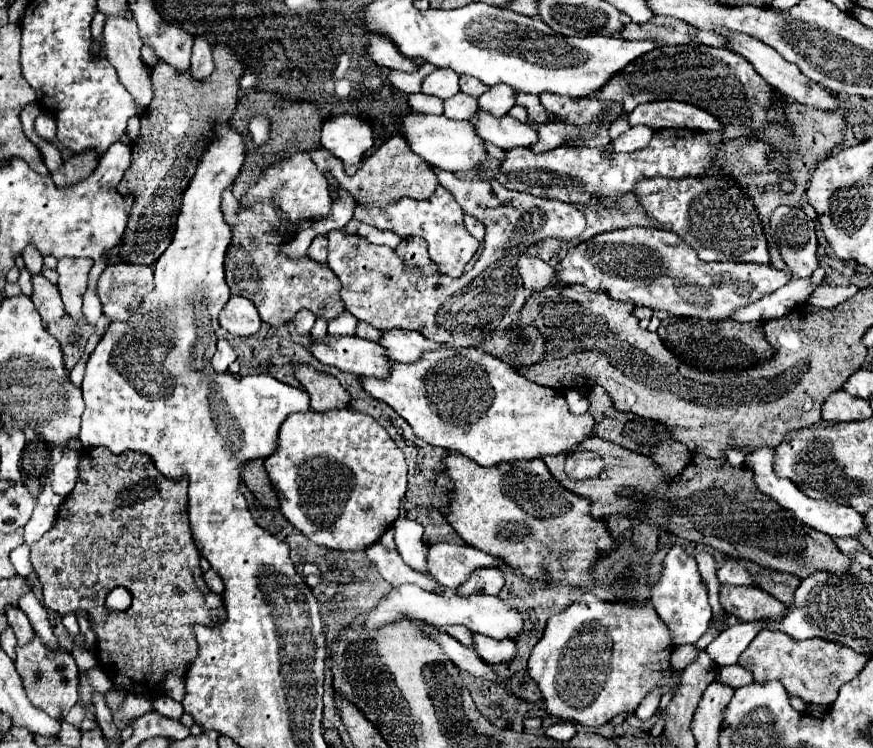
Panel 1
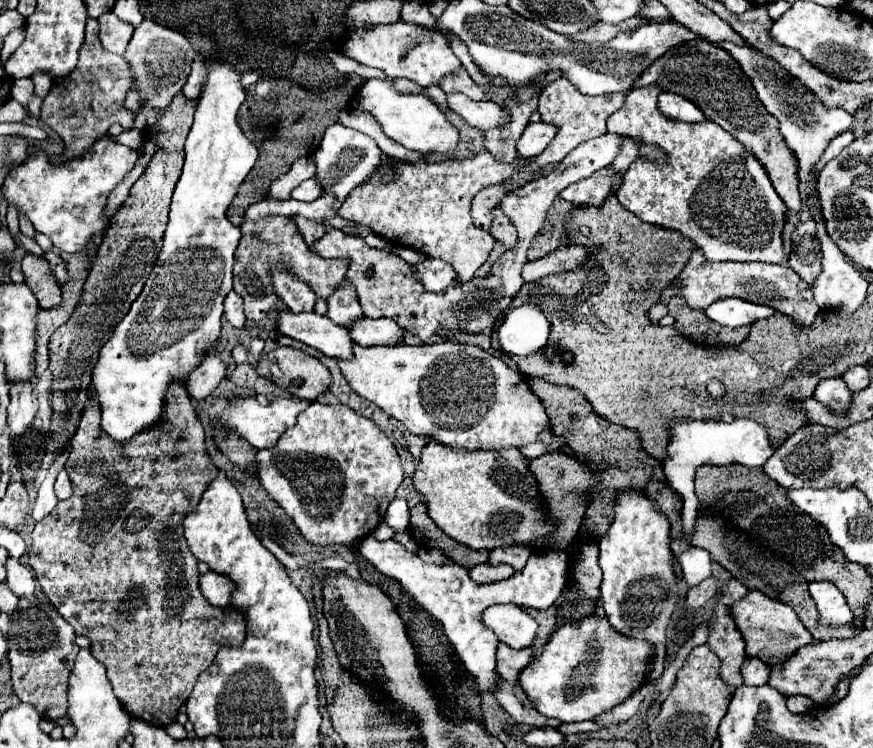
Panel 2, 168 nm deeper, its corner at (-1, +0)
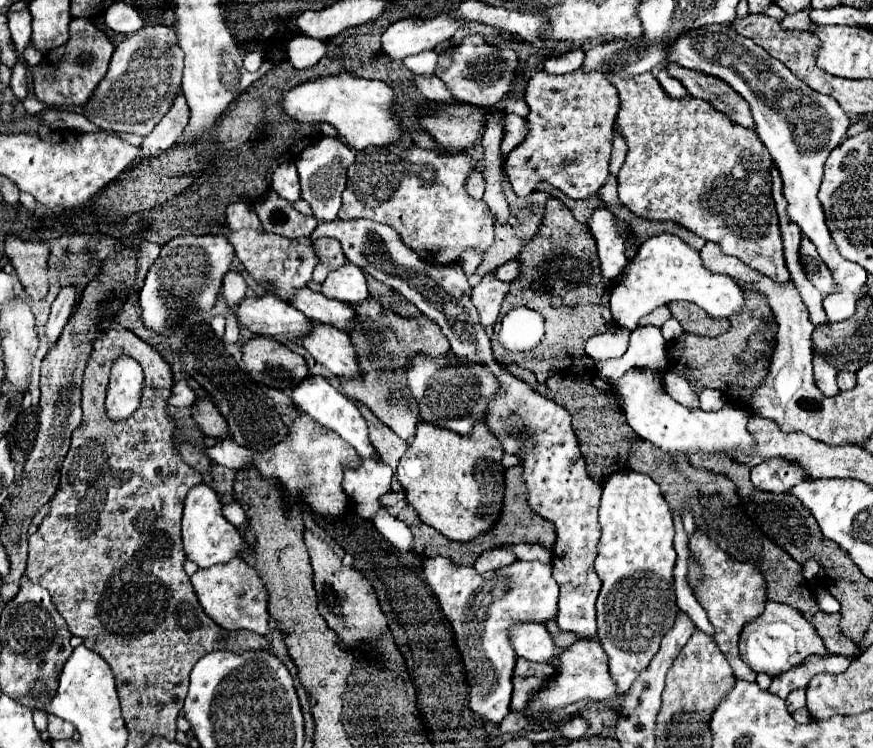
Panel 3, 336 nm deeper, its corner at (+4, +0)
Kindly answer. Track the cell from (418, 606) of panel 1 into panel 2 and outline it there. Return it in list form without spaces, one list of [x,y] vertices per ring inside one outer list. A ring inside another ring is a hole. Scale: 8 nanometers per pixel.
[[[490,605],[482,611],[480,621],[512,649],[530,647],[538,629],[538,623],[518,605]]]

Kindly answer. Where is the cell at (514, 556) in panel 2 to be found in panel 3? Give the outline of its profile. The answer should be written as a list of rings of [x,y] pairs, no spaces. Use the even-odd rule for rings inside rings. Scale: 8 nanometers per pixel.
[[[511,545],[511,549],[517,553],[517,559],[523,561],[543,561],[549,563],[551,561],[551,551],[545,549],[543,545]]]

